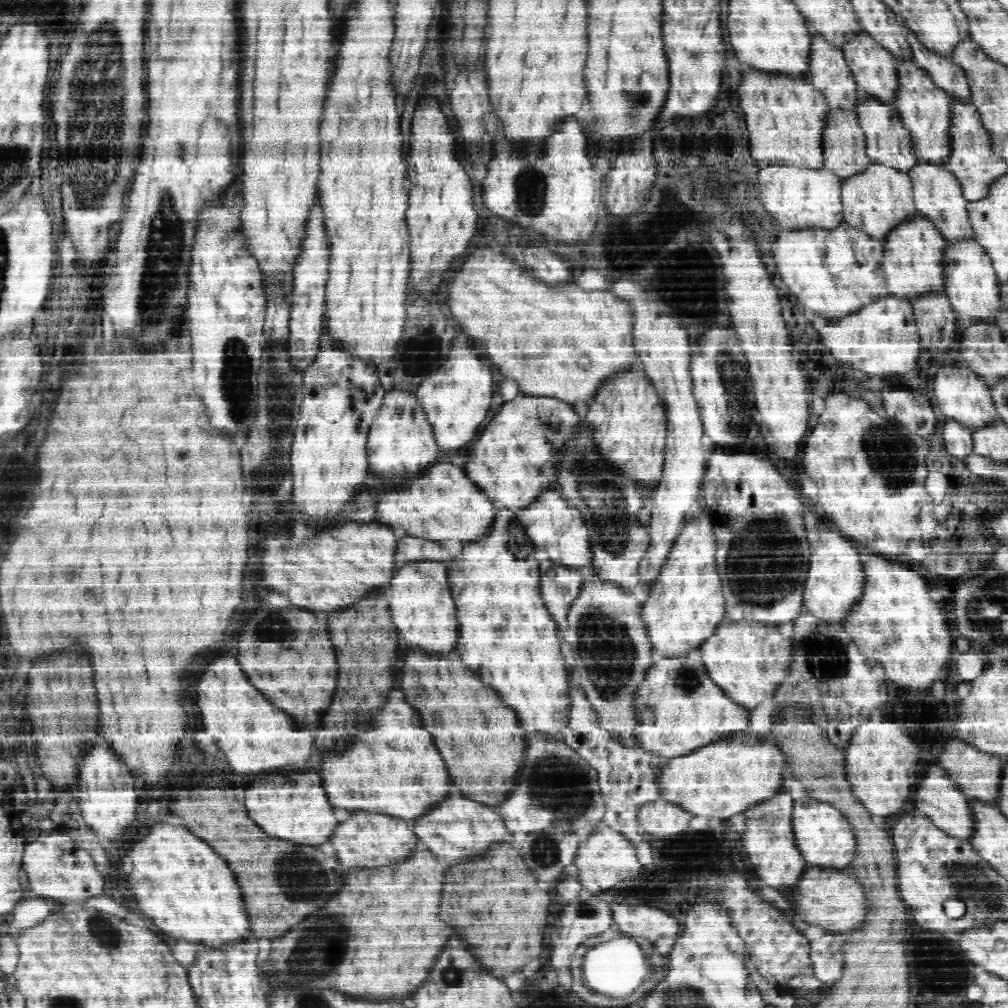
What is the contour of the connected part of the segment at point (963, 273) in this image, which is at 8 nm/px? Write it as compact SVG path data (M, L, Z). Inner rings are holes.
M976 241L959 242L956 245L948 243L943 259L947 275L947 289L944 293L956 314L962 321L972 325L996 324L994 318L998 318L1002 310L1001 282L993 260L990 260L982 245Z

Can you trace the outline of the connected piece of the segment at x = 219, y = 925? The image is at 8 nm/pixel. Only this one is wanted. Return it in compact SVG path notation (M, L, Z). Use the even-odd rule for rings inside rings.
M162 824L162 826L154 826L150 834L144 840L140 840L131 850L129 856L134 860L134 872L128 878L130 888L136 892L136 900L142 912L150 916L154 924L160 926L164 932L180 940L200 942L202 946L208 946L208 948L236 946L252 936L250 918L246 912L238 878L230 870L226 860L220 854L216 854L208 842L194 836L188 828Z

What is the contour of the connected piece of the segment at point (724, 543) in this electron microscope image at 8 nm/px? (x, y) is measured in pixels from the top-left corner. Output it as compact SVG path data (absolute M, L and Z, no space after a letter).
M719 447L708 454L705 460L705 509L715 523L715 557L722 579L728 620L754 618L780 624L794 622L802 613L804 582L810 564L810 548L804 527L804 512L809 507L803 502L802 494L796 492L794 486L788 484L770 462L760 460L754 454L726 454L720 452Z

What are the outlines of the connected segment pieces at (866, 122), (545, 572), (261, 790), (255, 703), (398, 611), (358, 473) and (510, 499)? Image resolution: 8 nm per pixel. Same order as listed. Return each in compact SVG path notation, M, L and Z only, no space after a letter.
M862 98L855 113L860 126L865 130L867 153L872 163L893 168L907 175L918 166L911 132L903 125L900 113L893 106L881 104L871 98Z
M550 559L539 561L539 565L544 602L556 622L566 628L566 617L571 612L571 606L578 600L587 582L578 567L560 565Z
M314 772L314 784L306 782L286 782L286 784L252 784L246 792L246 806L252 818L271 836L292 840L298 844L318 846L330 840L336 832L338 822L332 814L332 804L328 802L326 790L320 776Z
M222 656L210 664L198 684L198 706L206 730L214 730L214 738L226 754L226 760L240 774L254 772L262 776L266 770L304 764L312 758L312 732L294 726L292 716L256 690L242 672L240 662L232 656Z
M415 562L396 572L388 590L391 613L400 630L400 638L407 642L407 648L442 657L452 657L460 642L460 624L456 616L456 601L451 590L447 564L439 562Z
M324 336L321 338L321 345L316 362L303 376L304 398L290 452L293 484L291 502L294 502L298 512L319 519L340 514L350 504L358 486L368 478L367 436L386 394L382 384L378 382L378 373L372 367L361 365L349 354L336 352L336 349L328 345Z
M518 395L510 402L504 402L500 412L496 414L485 428L480 438L472 445L472 460L466 464L468 474L472 480L482 488L488 498L494 500L494 508L498 511L496 520L500 518L500 510L514 510L516 514L521 508L530 506L538 497L552 490L557 490L558 468L560 458L566 454L558 454L542 464L536 466L530 462L530 442L536 438L536 446L544 444L566 444L574 438L580 430L582 419L576 413L573 403L560 400L556 397L542 398L542 396Z

